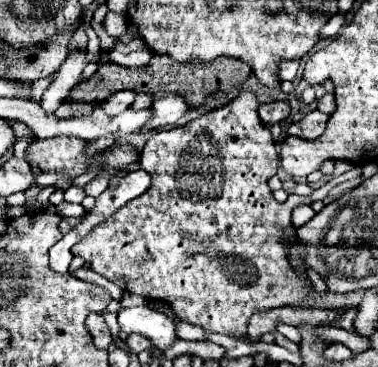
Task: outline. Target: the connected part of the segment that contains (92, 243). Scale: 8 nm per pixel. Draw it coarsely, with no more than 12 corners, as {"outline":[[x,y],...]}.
{"outline":[[258,99],[156,131],[72,255],[208,333],[302,305]]}

